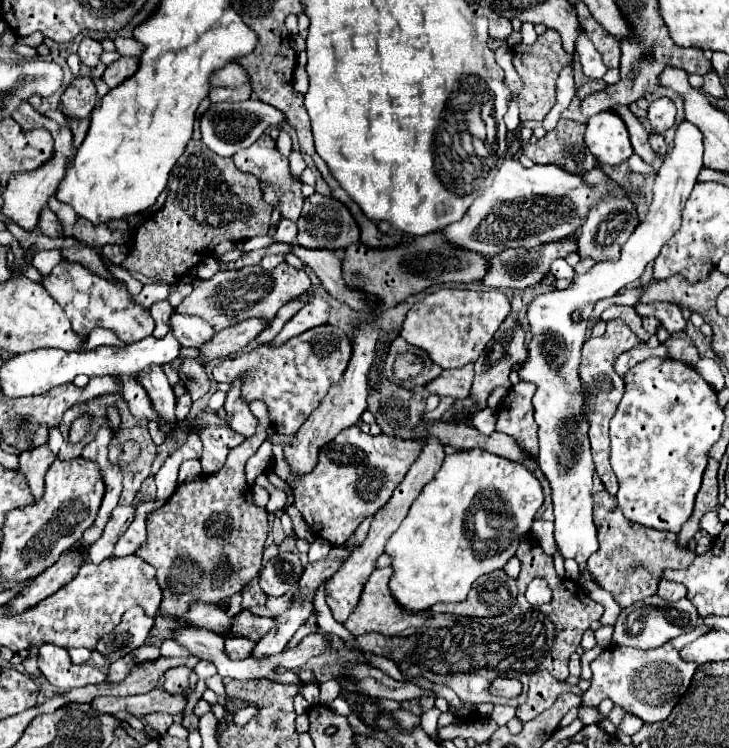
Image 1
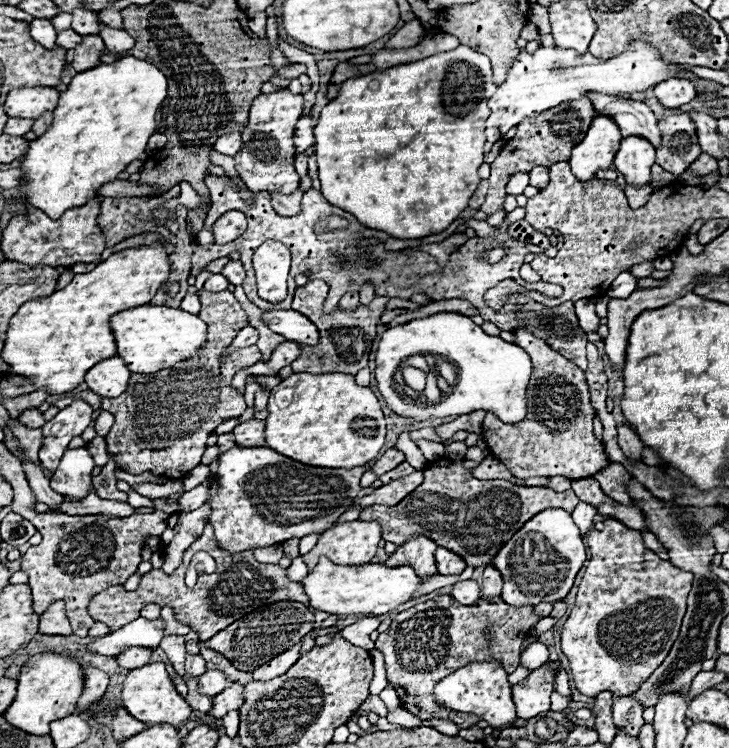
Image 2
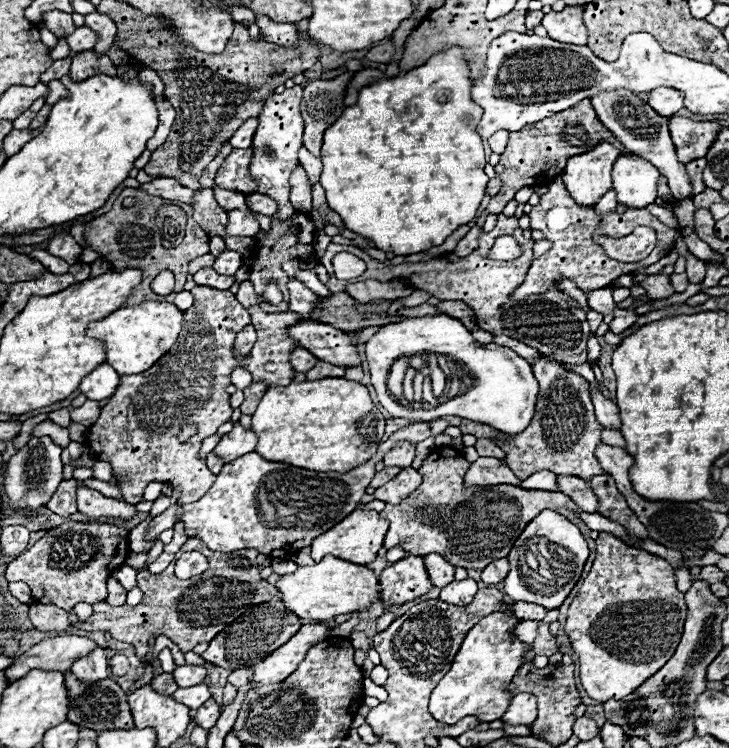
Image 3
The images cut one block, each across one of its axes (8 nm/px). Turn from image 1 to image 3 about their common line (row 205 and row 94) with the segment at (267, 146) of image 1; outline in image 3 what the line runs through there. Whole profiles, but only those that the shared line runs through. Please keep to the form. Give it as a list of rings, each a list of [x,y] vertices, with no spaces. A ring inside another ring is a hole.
[[[286,88],[282,94],[270,94],[264,100],[262,112],[258,116],[258,128],[252,138],[252,162],[250,162],[250,176],[254,178],[258,192],[272,196],[278,202],[280,220],[292,216],[294,208],[288,200],[290,196],[290,174],[298,166],[298,148],[302,146],[302,130],[304,120],[300,116],[300,102],[302,102],[302,88]]]

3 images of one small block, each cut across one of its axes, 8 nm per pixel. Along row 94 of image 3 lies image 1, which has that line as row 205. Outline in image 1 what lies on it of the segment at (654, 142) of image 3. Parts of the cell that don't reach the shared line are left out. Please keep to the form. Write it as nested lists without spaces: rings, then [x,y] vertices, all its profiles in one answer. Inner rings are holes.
[[[608,198],[608,202],[600,202],[596,210],[590,210],[586,224],[580,230],[578,238],[578,254],[580,258],[594,258],[596,262],[612,260],[620,256],[620,246],[628,240],[632,230],[638,226],[638,210],[630,198]]]

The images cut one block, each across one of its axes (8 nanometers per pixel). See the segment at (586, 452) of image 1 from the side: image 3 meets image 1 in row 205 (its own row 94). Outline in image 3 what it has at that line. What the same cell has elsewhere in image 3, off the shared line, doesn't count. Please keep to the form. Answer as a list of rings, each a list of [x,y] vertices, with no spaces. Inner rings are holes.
[[[656,88],[650,92],[648,104],[660,114],[660,116],[672,116],[680,108],[684,108],[684,94],[674,88]]]

